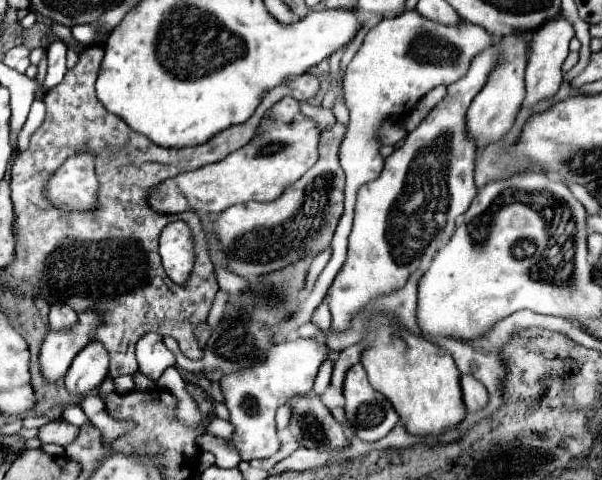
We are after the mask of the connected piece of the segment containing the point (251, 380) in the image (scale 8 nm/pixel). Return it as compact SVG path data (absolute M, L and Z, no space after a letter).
M293 339L275 345L267 359L253 365L251 369L225 375L221 379L221 391L225 395L225 405L231 413L231 425L235 427L235 437L231 443L241 453L243 461L265 459L277 453L279 439L275 431L275 411L293 395L303 395L313 389L315 375L319 367L329 359L329 347L315 339Z

